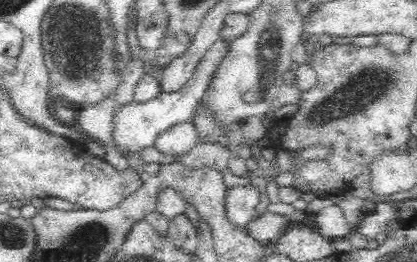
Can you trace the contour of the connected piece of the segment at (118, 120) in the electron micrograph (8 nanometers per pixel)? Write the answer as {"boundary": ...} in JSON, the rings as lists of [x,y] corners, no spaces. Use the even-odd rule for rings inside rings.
{"boundary":[[[219,37],[214,41],[198,62],[192,77],[190,77],[186,85],[180,89],[180,91],[176,91],[176,93],[162,92],[150,105],[144,104],[141,106],[132,101],[114,108],[111,111],[112,145],[114,145],[114,151],[116,151],[120,157],[126,157],[126,155],[130,155],[130,153],[140,153],[144,151],[144,149],[152,146],[154,140],[161,133],[170,129],[170,127],[174,127],[174,125],[178,123],[186,123],[186,121],[193,118],[199,99],[206,91],[220,63],[222,63],[228,51],[230,51],[234,40],[234,38]]]}

